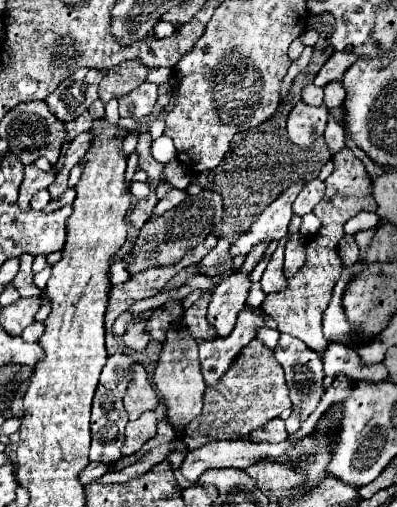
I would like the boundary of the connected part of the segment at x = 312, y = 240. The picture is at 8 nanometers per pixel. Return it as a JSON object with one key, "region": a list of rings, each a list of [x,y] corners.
{"region":[[[346,147],[334,155],[332,163],[334,163],[334,171],[326,179],[326,199],[322,199],[316,205],[316,215],[322,221],[322,229],[314,237],[308,237],[308,247],[306,247],[308,261],[302,267],[302,271],[298,271],[298,275],[288,279],[286,291],[266,295],[262,303],[262,311],[268,313],[278,323],[280,333],[288,333],[304,341],[316,353],[324,353],[324,349],[330,345],[330,341],[324,339],[322,333],[322,313],[328,307],[330,291],[344,269],[342,261],[338,259],[338,241],[344,237],[342,227],[348,219],[352,219],[360,211],[370,211],[370,213],[376,211],[376,201],[372,197],[372,179],[366,173],[362,161],[356,159],[354,153]]]}

